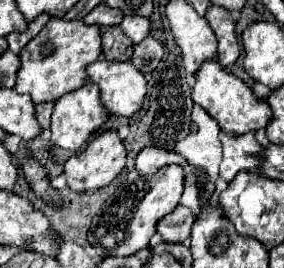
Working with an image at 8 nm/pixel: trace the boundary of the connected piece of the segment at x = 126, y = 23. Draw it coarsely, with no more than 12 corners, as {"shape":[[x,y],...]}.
{"shape":[[125,16],[119,26],[133,44],[149,34],[149,18]]}

